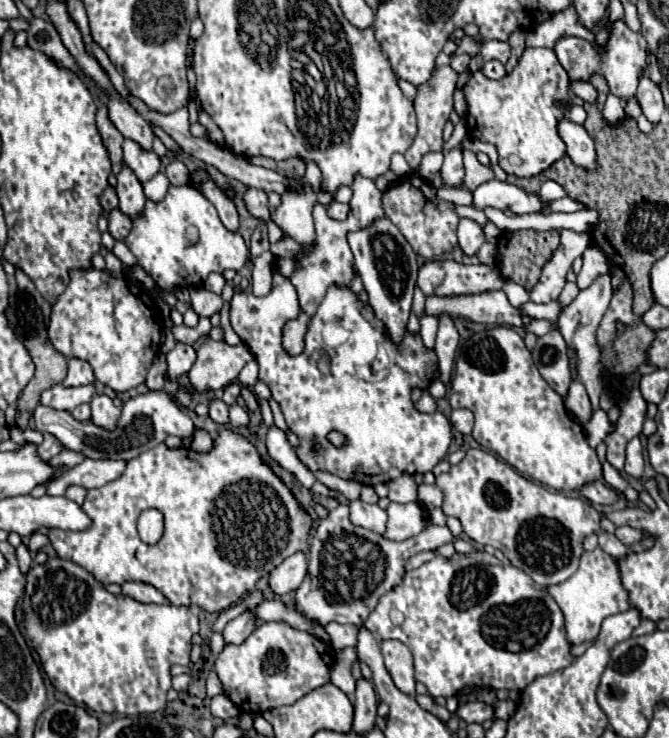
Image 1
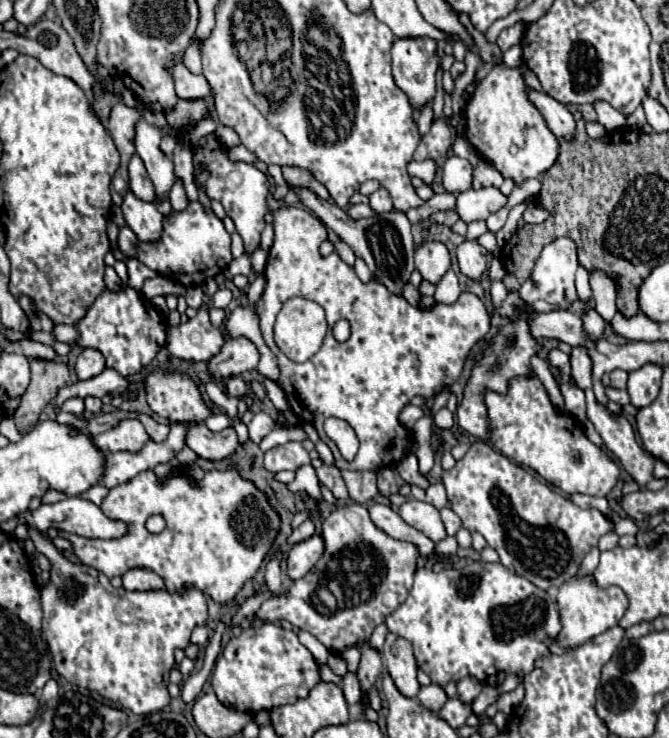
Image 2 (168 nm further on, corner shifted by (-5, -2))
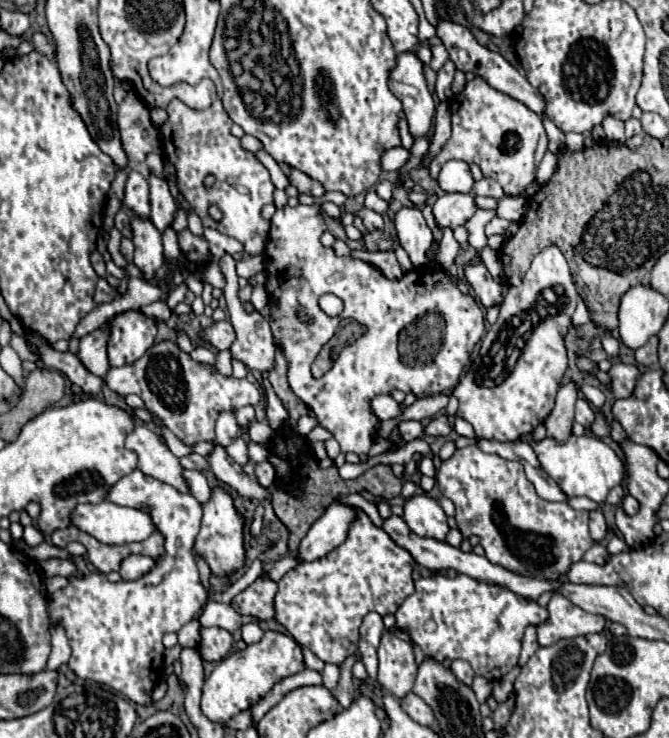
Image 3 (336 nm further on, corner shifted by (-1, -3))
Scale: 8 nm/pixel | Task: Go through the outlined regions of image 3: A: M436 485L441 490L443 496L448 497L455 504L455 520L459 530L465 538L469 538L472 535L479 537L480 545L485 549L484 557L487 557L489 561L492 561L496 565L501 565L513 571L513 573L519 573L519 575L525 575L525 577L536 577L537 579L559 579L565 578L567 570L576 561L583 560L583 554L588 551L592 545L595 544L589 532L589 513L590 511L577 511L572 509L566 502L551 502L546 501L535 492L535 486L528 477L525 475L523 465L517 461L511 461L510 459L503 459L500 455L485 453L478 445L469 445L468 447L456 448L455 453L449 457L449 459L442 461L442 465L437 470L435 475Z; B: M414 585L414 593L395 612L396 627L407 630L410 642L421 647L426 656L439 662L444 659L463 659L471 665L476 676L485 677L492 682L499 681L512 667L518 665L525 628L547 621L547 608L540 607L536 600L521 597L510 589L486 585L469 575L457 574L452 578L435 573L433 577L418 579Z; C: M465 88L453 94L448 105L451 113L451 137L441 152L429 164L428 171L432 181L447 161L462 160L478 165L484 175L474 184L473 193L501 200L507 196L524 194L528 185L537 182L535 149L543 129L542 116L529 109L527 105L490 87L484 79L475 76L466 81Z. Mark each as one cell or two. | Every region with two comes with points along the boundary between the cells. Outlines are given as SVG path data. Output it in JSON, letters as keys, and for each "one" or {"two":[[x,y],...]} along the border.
{"A":"one","B":"one","C":{"two":[[484,178],[492,178],[508,195]]}}

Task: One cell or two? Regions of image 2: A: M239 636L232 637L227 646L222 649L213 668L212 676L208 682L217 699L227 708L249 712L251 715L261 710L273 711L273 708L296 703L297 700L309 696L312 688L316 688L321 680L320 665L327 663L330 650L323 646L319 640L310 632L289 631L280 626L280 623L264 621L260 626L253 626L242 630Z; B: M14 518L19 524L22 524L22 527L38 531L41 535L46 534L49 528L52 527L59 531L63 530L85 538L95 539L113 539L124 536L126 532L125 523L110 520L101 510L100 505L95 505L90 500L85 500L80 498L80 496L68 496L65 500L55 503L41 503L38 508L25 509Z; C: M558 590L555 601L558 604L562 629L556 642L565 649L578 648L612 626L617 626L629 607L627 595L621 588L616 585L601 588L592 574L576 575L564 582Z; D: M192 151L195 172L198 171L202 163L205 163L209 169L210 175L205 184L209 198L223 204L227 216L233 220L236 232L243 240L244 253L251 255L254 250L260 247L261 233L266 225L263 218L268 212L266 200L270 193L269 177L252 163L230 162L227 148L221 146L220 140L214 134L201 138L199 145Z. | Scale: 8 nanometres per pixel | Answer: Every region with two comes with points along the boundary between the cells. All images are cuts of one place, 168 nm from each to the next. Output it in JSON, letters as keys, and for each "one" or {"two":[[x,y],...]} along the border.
{"A":{"two":[[297,633],[298,639],[320,664]]},"B":"one","C":"one","D":"one"}

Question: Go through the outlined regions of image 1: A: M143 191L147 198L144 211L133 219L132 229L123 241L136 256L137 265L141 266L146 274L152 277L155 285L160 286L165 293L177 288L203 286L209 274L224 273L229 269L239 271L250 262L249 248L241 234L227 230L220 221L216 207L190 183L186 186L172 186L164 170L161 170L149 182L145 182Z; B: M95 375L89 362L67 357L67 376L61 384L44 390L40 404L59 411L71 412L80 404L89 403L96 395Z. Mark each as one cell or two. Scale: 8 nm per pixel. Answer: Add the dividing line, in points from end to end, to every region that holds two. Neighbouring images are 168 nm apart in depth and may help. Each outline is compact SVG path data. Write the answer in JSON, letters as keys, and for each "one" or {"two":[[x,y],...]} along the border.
{"A":{"two":[[170,185],[165,195],[159,201],[147,200]]},"B":{"two":[[61,384],[77,385],[92,384]]}}

